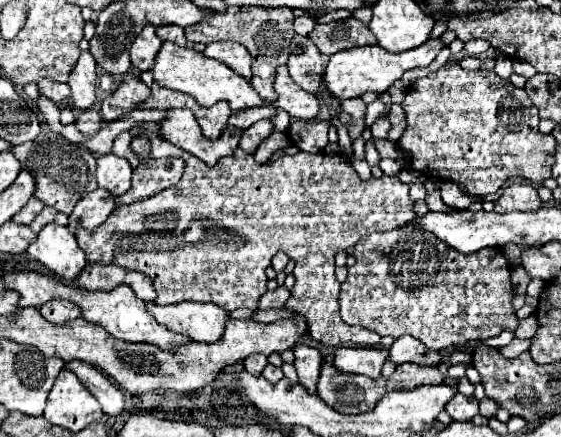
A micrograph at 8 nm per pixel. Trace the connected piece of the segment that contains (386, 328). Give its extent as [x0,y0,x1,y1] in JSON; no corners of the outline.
[339,227,519,351]

